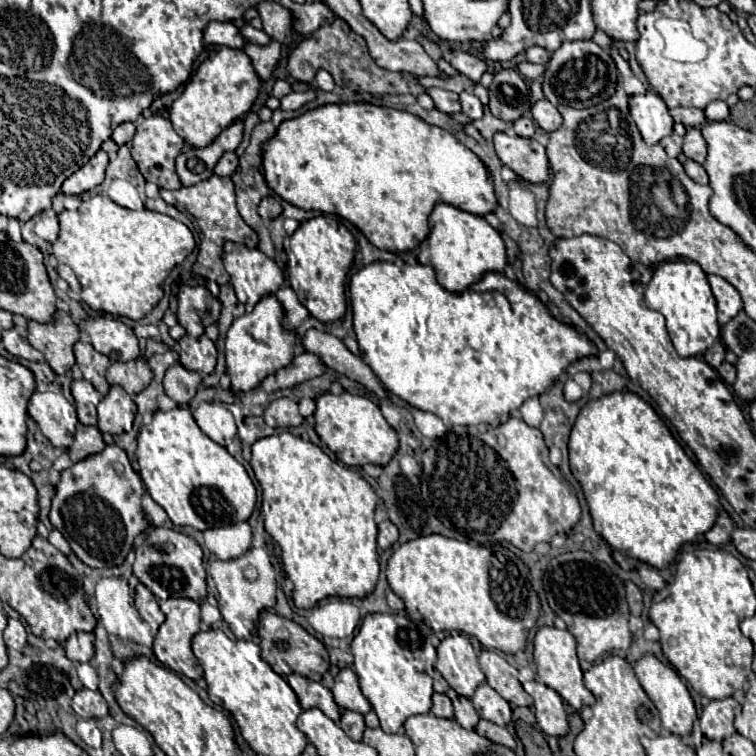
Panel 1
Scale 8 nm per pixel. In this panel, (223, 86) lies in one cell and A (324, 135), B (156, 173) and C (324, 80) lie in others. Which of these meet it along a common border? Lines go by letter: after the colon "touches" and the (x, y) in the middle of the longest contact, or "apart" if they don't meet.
A: apart
B: touches (175, 130)
C: apart

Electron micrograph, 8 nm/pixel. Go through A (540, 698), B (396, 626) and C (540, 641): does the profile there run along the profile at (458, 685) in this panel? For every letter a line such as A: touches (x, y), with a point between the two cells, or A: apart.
A: apart
B: touches (436, 659)
C: apart

